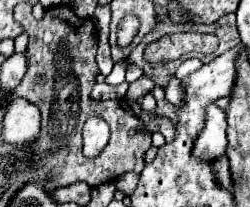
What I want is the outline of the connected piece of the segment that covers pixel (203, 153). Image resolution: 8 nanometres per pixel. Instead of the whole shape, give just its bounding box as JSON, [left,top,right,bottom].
[196,105,228,161]

